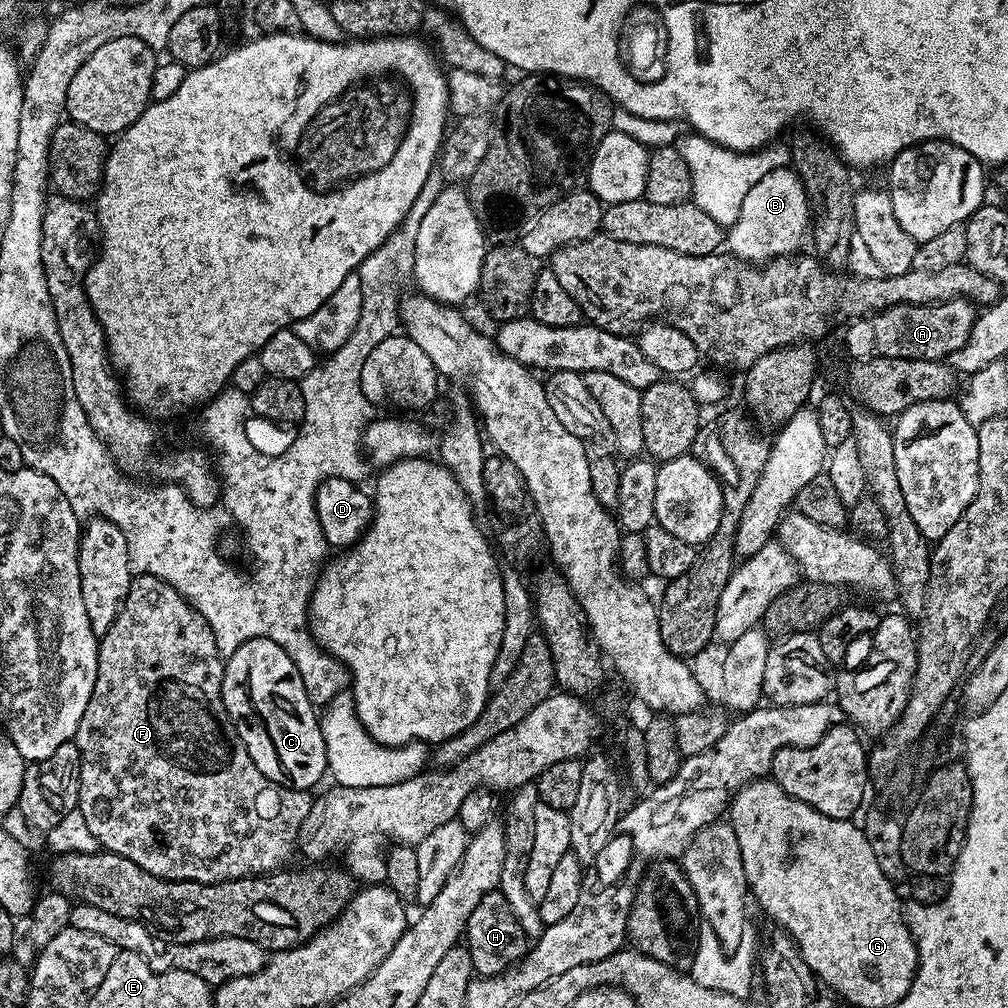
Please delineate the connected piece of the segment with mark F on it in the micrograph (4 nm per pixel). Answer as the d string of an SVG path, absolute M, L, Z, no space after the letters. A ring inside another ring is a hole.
M136 574L136 575L133 575L133 577L132 577L132 585L131 585L131 586L130 586L130 590L129 590L129 591L128 591L128 593L127 593L127 594L126 594L126 598L125 598L125 599L124 599L124 607L123 607L123 608L121 608L121 610L120 610L120 613L119 613L119 614L118 614L118 618L117 618L117 619L116 619L116 621L115 621L115 622L114 622L114 626L110 626L110 630L109 630L109 631L108 631L108 632L107 632L107 633L106 633L106 634L105 634L105 636L102 636L102 637L99 637L99 640L98 640L98 670L97 670L97 671L96 671L96 677L95 677L95 678L94 678L94 690L93 690L93 691L92 691L92 693L91 693L91 694L90 694L90 702L86 702L86 714L82 714L82 722L78 722L78 730L77 730L77 731L76 731L76 735L75 735L75 737L74 737L74 739L75 739L75 742L76 742L76 745L77 745L77 746L78 746L78 750L79 750L79 751L80 751L80 803L79 803L79 805L78 805L78 810L79 810L79 811L80 811L80 813L81 813L81 814L82 814L82 818L86 818L86 826L90 826L90 834L94 834L94 838L95 838L95 839L96 839L96 843L97 843L97 845L99 845L99 847L100 847L100 848L101 848L101 849L103 849L103 851L105 851L105 852L113 852L113 853L114 853L114 854L118 854L118 855L119 855L119 856L121 856L121 857L122 857L122 858L130 858L130 862L134 862L134 863L135 863L135 864L137 864L137 865L138 865L138 866L142 866L142 870L146 870L146 871L147 871L147 872L149 872L149 873L150 873L150 874L154 874L154 875L155 875L155 876L157 876L157 877L158 877L158 878L162 878L162 879L163 879L163 880L189 880L189 881L190 881L190 882L202 882L202 883L203 883L203 884L217 884L217 883L218 883L218 882L222 882L222 881L223 881L223 880L241 880L241 878L242 878L242 877L243 877L243 876L254 876L254 875L257 875L257 874L260 874L260 873L264 873L264 874L267 874L267 873L269 873L269 872L271 872L271 871L273 871L273 870L276 870L276 869L279 869L279 868L280 868L280 867L281 867L281 866L284 866L284 865L287 865L287 864L284 864L284 863L286 863L286 862L287 862L287 860L288 860L288 859L290 859L290 858L291 858L291 856L292 856L292 852L293 852L293 856L294 856L294 849L295 849L295 848L296 848L296 847L297 847L297 844L298 844L298 839L299 839L299 836L300 836L300 827L301 827L301 826L302 826L302 822L306 822L306 814L310 814L310 806L311 806L311 805L312 805L312 801L313 801L313 799L314 799L314 796L313 796L313 793L312 793L312 792L311 792L311 791L308 791L308 790L305 790L305 789L302 789L302 788L293 788L293 787L291 787L291 786L289 786L289 785L288 785L288 784L287 784L287 783L283 783L283 784L275 784L275 782L273 782L273 780L271 780L271 779L270 779L270 778L266 778L266 777L265 777L265 776L264 776L264 775L263 775L263 774L262 774L262 770L258 770L258 766L254 766L254 758L250 758L250 754L249 754L249 753L248 753L248 751L247 751L247 750L246 750L246 746L245 746L245 745L244 745L244 743L243 743L243 742L242 742L242 738L238 738L238 734L237 734L237 733L236 733L236 731L235 731L235 730L234 730L234 726L233 726L233 725L232 725L232 724L231 724L231 723L230 723L230 721L229 721L229 720L228 720L228 715L227 715L227 714L226 714L226 706L225 706L225 705L224 705L224 703L223 703L223 702L222 702L222 678L223 678L223 677L224 677L224 660L223 660L223 659L222 659L222 657L221 657L221 654L220 654L220 651L219 651L219 650L218 650L218 646L217 646L217 645L216 645L216 643L215 643L215 642L214 642L214 634L213 634L213 633L212 633L212 631L211 631L211 630L210 630L210 626L209 626L209 625L208 625L208 623L206 623L206 622L205 622L205 620L203 620L203 618L202 618L202 617L200 617L200 616L199 616L199 614L197 614L197 613L196 613L196 611L195 611L195 610L193 610L193 608L192 608L192 607L190 607L190 606L189 606L189 604L188 604L188 603L186 603L186 602L185 602L185 600L184 600L184 599L183 599L183 598L181 598L181 597L180 597L180 595L179 595L179 594L178 594L178 590L177 590L177 589L176 589L176 588L172 588L172 587L170 587L170 585L169 585L169 584L168 584L168 583L167 583L167 582L165 582L165 580L160 580L160 579L159 579L159 578L157 578L157 576L150 576L150 575L147 575L147 574ZM227 852L228 852L228 860L220 860L220 859L222 859L222 858L223 858L223 856L224 856L224 855L226 855L226 854L227 854Z

